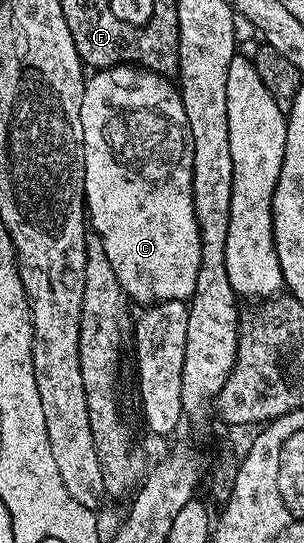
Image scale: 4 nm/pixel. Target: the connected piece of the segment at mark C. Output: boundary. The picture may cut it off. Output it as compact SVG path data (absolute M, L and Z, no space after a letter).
M115 65L113 69L101 69L93 72L84 82L82 95L82 135L84 136L84 201L86 204L86 217L90 222L93 234L99 236L106 259L110 259L110 267L114 267L114 275L124 292L140 307L155 305L161 301L188 301L194 291L194 283L198 279L200 266L200 228L196 222L194 199L192 198L192 155L180 145L172 149L172 153L156 153L156 121L177 121L183 123L186 111L182 107L180 90L172 85L167 76L162 73L153 73L151 69L142 69L135 65Z

